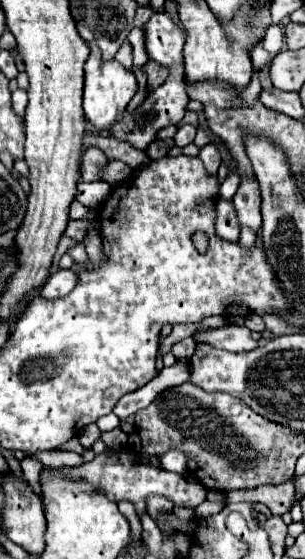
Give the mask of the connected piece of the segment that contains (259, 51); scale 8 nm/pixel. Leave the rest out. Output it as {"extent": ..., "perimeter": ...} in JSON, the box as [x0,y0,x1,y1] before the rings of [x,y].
{"extent":[251,43,271,69],"perimeter":[[[259,43],[259,45],[251,51],[251,59],[253,59],[253,65],[255,65],[257,69],[261,69],[265,63],[271,61],[271,55],[263,49],[263,43]]]}

